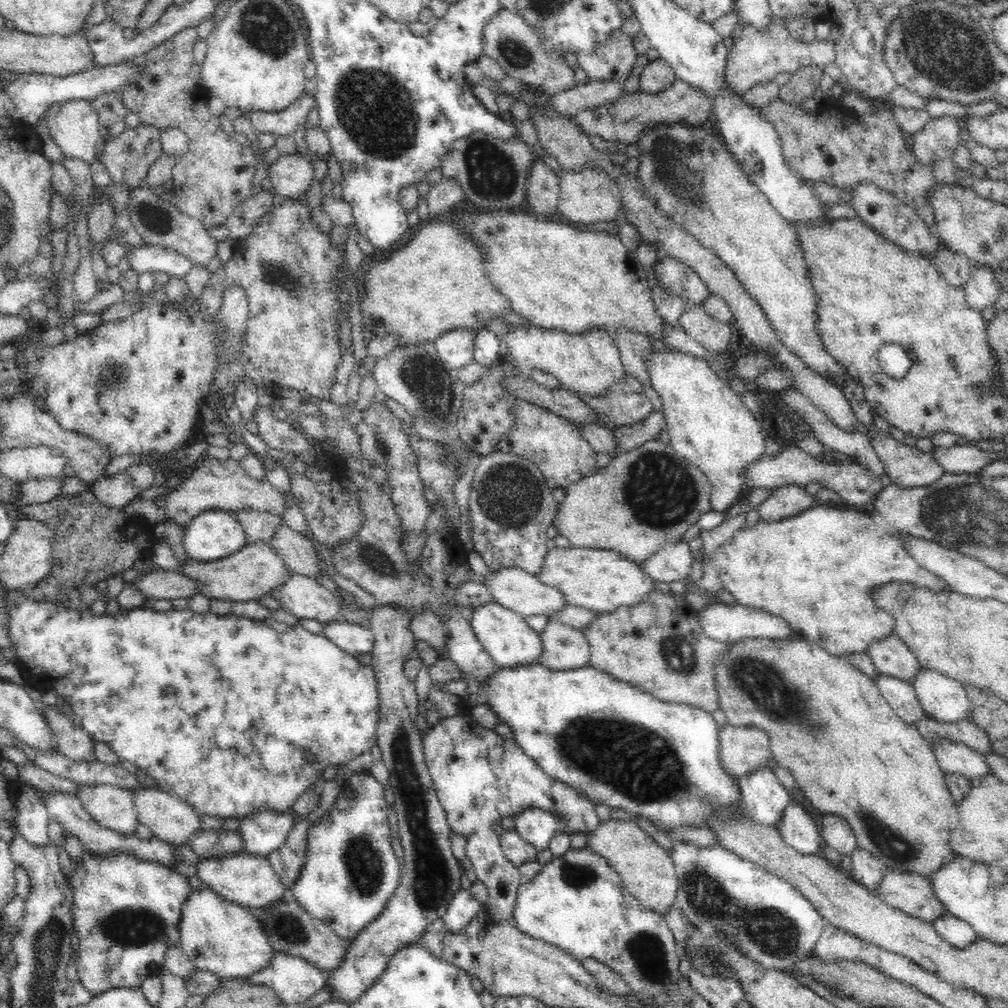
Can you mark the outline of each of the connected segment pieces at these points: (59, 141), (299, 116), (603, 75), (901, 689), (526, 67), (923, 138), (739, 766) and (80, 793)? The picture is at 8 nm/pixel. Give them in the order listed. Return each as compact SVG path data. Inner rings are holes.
M81 99L64 102L60 107L58 114L54 116L54 122L49 125L50 136L66 159L77 158L91 165L96 160L96 154L102 144L96 111L92 108L90 101Z
M304 92L292 106L281 112L250 112L249 120L257 134L272 134L275 137L289 136L304 128L309 113L317 106L315 95Z
M618 29L610 41L594 54L576 53L580 68L591 81L615 81L623 84L636 64L634 40Z
M884 675L875 676L873 681L877 683L878 690L886 702L890 703L894 712L907 724L917 723L926 716L914 687L908 681Z
M500 9L484 25L481 40L482 55L488 56L501 66L505 76L521 81L530 86L530 89L544 90L548 95L554 96L579 86L574 79L575 70L568 67L562 57L548 53L546 48L540 45L538 36L530 30L522 13Z
M954 117L931 118L924 126L911 135L911 152L915 159L926 166L931 166L933 162L950 159L952 150L960 143L958 139L959 130L966 130L966 119Z
M724 725L720 728L721 766L738 779L767 766L770 754L769 734L760 727Z
M111 784L82 785L75 795L92 820L108 830L132 835L140 823L132 789Z

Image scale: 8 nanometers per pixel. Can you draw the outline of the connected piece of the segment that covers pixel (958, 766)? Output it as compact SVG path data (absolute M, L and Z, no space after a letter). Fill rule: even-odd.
M939 738L931 743L938 764L945 773L952 773L968 779L980 780L992 774L992 767L983 754L962 743Z

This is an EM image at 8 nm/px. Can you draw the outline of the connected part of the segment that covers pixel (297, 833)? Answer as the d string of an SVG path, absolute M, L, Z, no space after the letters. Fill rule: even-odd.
M296 820L284 844L266 856L278 878L281 878L281 882L288 888L296 882L306 860L306 837L309 828L308 820Z

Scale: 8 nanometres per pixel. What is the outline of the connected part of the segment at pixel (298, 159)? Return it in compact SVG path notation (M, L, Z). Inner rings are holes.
M300 153L280 155L272 164L267 165L267 176L272 184L272 191L284 199L297 198L306 193L313 182L315 172L313 164Z

